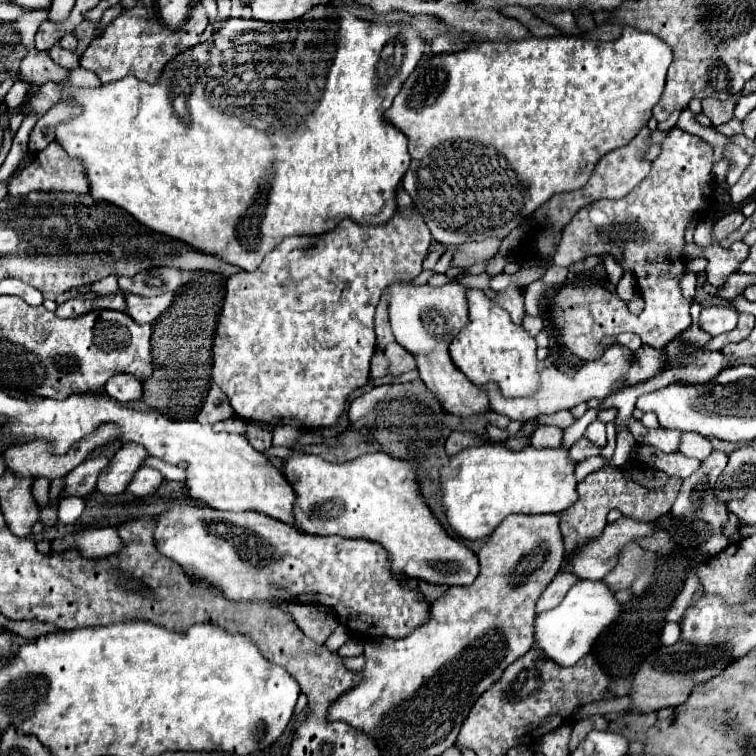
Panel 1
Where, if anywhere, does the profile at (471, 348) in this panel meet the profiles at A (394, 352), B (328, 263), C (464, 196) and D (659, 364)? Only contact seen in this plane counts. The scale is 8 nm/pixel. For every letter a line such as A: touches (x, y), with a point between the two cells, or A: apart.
A: apart
B: apart
C: apart
D: touches (515, 396)

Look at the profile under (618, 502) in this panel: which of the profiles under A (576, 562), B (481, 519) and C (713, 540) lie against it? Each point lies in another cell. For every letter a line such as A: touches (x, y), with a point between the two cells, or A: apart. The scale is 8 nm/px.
A: touches (587, 542)
B: touches (575, 502)
C: touches (676, 496)

